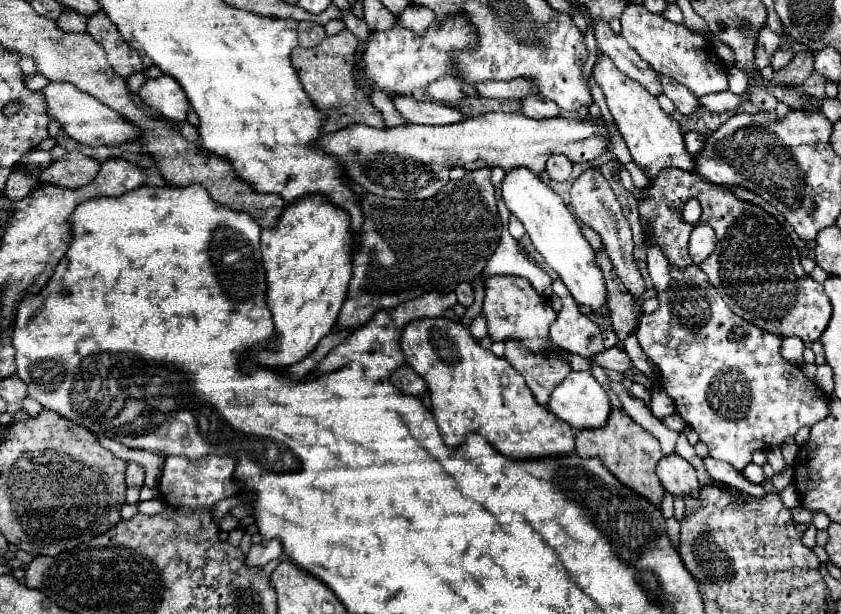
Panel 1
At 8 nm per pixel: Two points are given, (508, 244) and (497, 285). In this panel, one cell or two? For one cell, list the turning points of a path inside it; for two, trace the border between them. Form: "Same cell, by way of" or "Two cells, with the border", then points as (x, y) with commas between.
Two cells, with the border (486, 280), (490, 276), (495, 275), (521, 276), (530, 281), (530, 284), (534, 286), (538, 294), (548, 297)

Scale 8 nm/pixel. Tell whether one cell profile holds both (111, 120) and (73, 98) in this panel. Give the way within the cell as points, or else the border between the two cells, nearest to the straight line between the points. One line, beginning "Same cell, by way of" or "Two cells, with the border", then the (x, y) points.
Same cell, by way of (94, 110)

